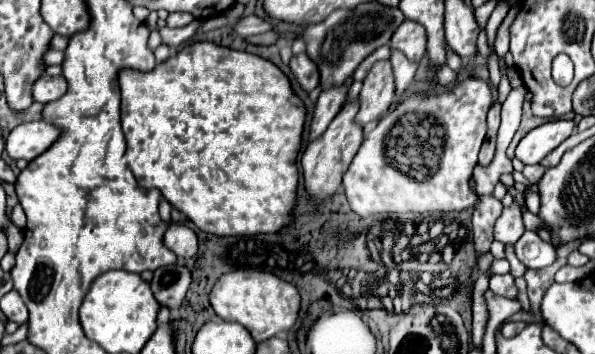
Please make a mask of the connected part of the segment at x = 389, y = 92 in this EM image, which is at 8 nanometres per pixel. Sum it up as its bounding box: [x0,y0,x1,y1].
[356,62,394,124]

